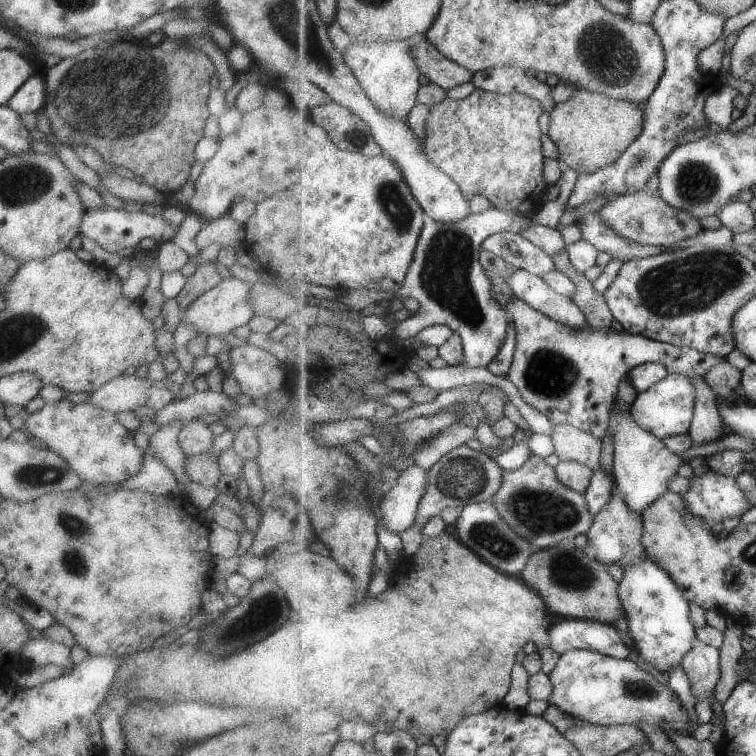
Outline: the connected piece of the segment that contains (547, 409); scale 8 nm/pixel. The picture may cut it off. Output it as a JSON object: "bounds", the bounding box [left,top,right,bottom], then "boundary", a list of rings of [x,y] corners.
{"bounds":[507,296,728,440],"boundary":[[[517,296],[513,297],[507,310],[513,316],[516,331],[514,360],[507,378],[515,384],[522,400],[545,415],[552,426],[571,425],[594,434],[601,440],[609,434],[610,426],[607,423],[610,422],[610,413],[614,408],[615,396],[619,392],[619,384],[623,377],[629,375],[636,366],[645,363],[661,363],[668,368],[670,373],[704,377],[711,367],[717,366],[728,358],[728,356],[707,354],[691,347],[678,347],[621,329],[606,331],[596,329],[591,325],[585,328],[570,327],[549,318]]]}

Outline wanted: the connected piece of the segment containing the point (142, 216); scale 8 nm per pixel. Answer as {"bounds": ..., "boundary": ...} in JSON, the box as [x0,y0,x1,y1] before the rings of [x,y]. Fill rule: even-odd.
{"bounds":[79,206,179,253],"boundary":[[[110,206],[102,209],[85,209],[82,216],[79,233],[94,240],[105,252],[117,253],[123,248],[131,248],[138,244],[142,238],[151,238],[155,245],[169,242],[175,236],[179,226],[165,221],[161,215],[147,215],[141,211],[130,213],[122,208],[115,210]]]}

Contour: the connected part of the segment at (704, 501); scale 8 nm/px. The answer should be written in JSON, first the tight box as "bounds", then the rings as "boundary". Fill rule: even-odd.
{"bounds":[681,470,752,526],"boundary":[[[709,470],[703,477],[692,476],[689,479],[692,487],[681,493],[686,507],[711,526],[727,517],[743,516],[752,504],[736,478],[713,474]]]}

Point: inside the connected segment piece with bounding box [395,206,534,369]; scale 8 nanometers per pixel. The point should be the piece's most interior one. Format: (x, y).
(447, 277)

